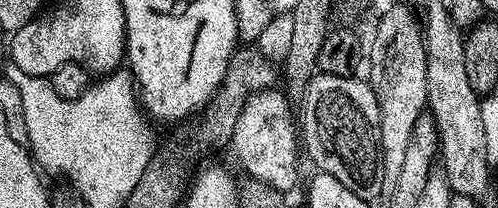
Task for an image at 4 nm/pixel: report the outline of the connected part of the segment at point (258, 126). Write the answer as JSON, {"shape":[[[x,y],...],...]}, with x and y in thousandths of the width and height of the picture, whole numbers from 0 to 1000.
{"shape":[[[560,428],[520,433],[500,471],[498,495],[486,519],[486,548],[478,558],[478,596],[470,596],[462,721],[474,736],[482,798],[496,851],[518,865],[542,904],[564,923],[580,923],[594,894],[594,851],[602,817],[594,803],[594,721],[598,740],[598,625],[584,591],[586,548],[578,519],[578,490],[560,452]]]}

